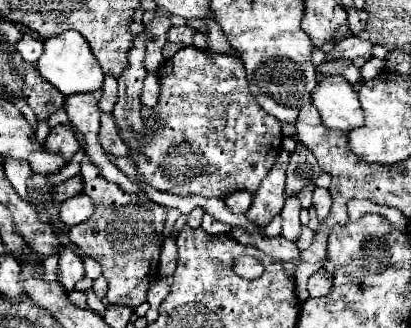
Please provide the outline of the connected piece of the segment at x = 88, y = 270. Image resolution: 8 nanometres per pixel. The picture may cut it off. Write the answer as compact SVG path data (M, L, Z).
M81 257L81 259L83 259L83 265L85 265L85 275L89 279L97 279L101 275L101 265L91 257Z

